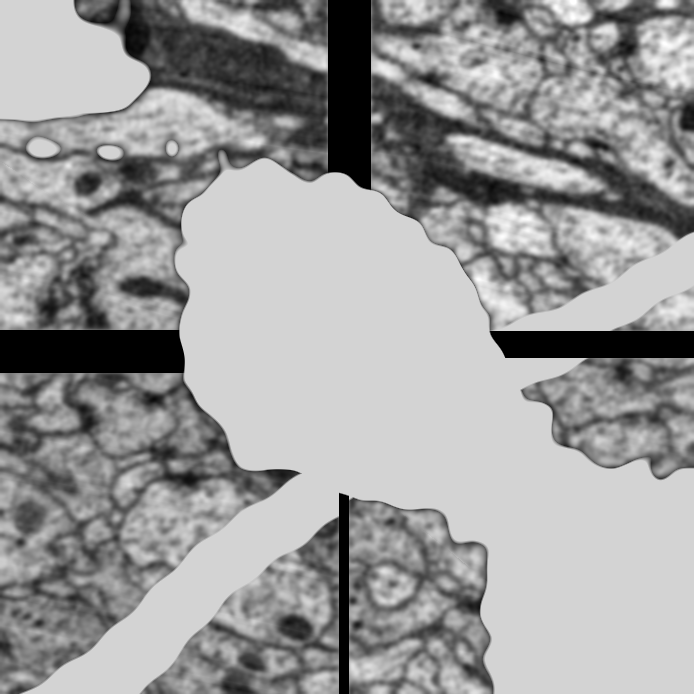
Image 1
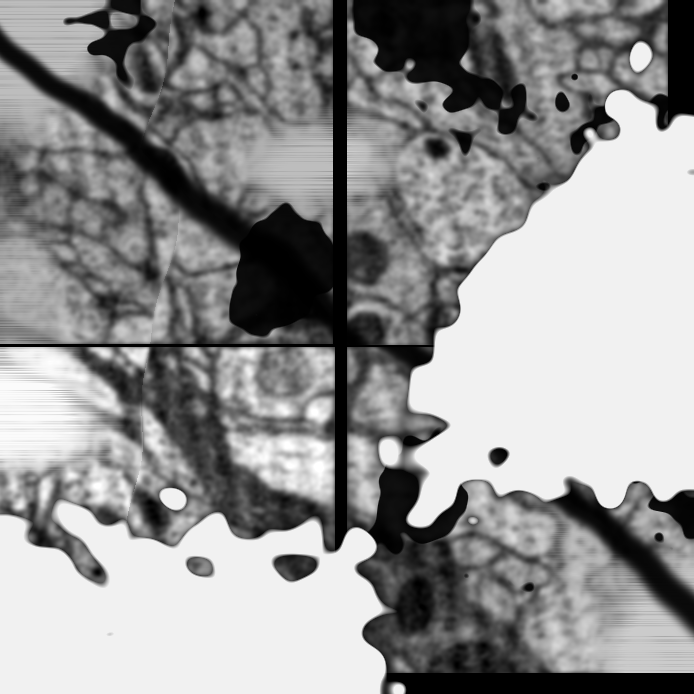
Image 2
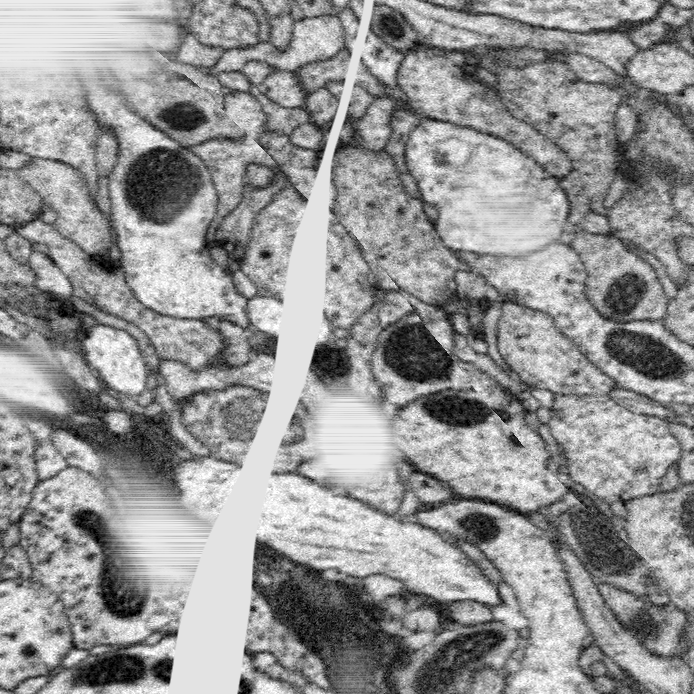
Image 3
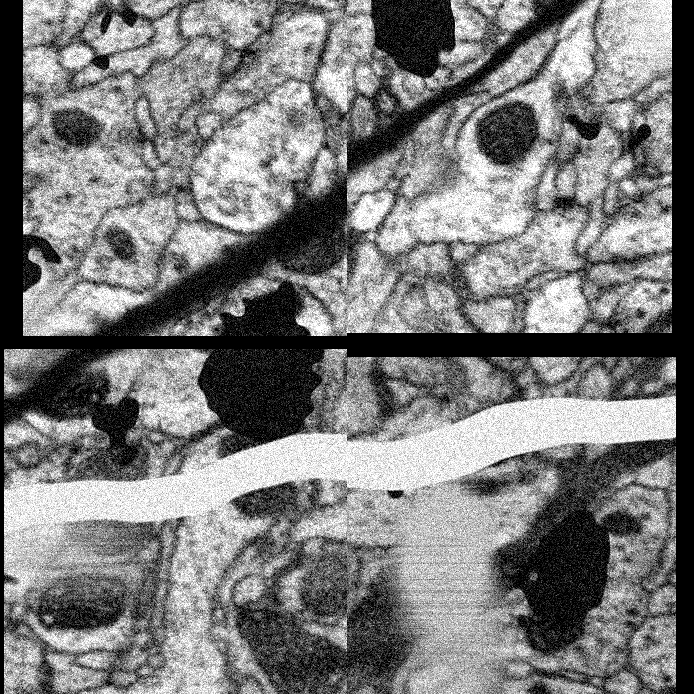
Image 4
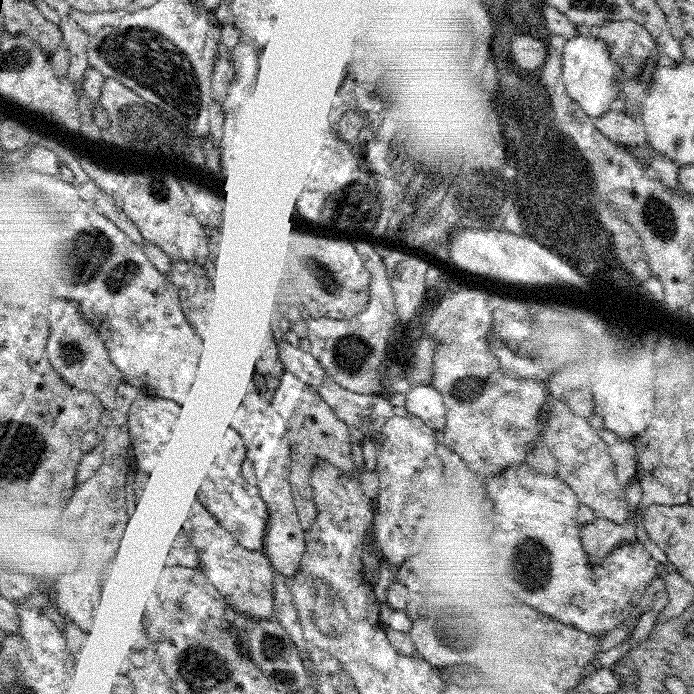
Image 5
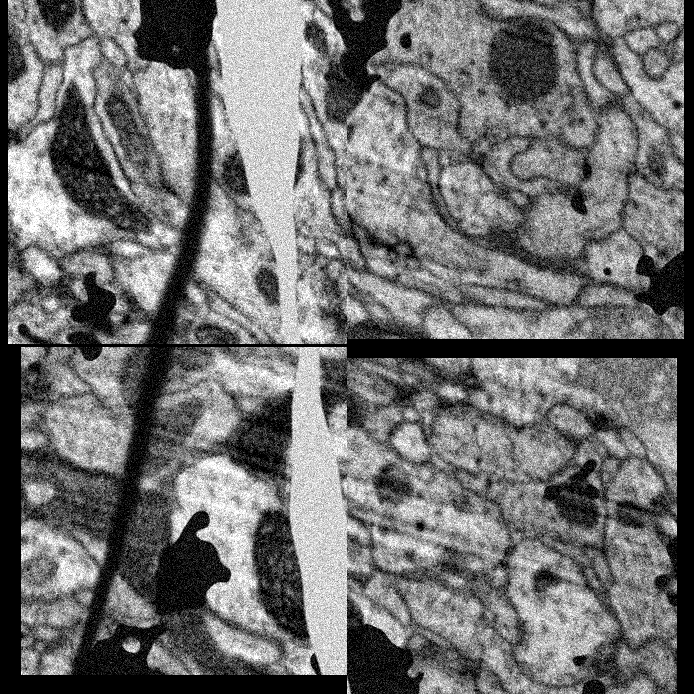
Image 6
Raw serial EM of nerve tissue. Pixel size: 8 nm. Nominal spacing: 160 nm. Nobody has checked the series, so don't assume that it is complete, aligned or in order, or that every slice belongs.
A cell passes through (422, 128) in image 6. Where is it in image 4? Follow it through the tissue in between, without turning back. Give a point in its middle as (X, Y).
(127, 244)

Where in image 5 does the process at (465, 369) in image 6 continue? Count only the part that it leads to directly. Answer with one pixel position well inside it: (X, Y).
(313, 429)

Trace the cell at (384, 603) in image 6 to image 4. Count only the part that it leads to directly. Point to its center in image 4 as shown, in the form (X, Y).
(493, 318)

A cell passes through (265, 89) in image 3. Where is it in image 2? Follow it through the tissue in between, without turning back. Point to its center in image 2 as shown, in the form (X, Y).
(286, 44)

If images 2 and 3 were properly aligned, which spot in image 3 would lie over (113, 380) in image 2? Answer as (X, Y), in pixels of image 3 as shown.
(117, 404)

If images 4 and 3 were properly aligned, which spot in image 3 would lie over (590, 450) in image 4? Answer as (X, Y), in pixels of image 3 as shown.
(86, 423)

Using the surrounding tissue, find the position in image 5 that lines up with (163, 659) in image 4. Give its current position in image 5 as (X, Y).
(212, 12)

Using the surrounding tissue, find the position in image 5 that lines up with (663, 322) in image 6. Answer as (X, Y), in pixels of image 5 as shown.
(311, 644)

